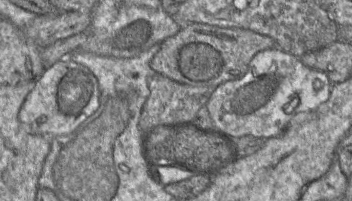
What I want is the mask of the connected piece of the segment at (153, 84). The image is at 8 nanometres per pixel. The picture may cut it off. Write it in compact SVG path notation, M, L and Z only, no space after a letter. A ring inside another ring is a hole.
M155 73L148 81L149 97L143 105L139 128L145 136L152 128L159 125L170 125L177 127L183 123L193 120L198 110L207 104L216 87L196 87L175 82L163 75Z

